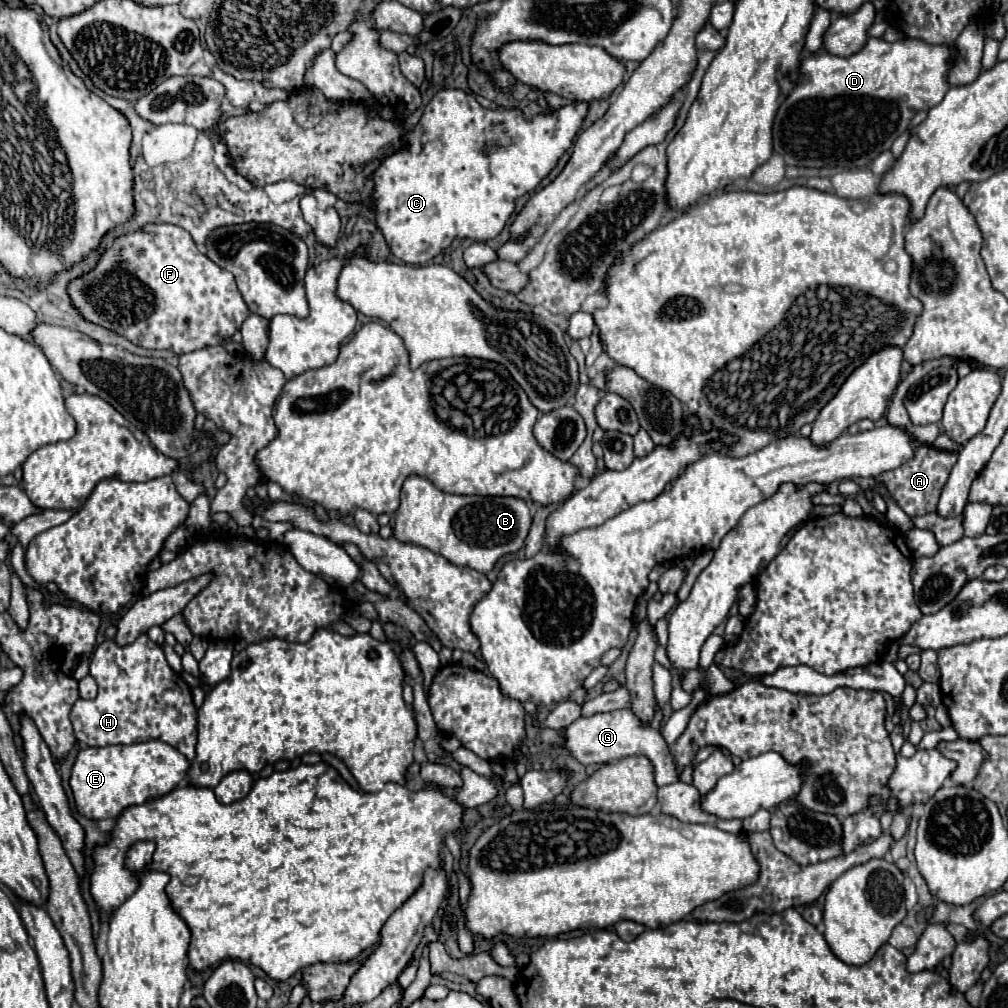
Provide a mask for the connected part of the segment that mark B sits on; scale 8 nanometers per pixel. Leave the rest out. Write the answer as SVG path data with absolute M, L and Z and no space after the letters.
M418 474L406 478L400 498L394 520L396 540L428 548L454 566L474 568L482 574L490 572L504 554L520 550L532 524L528 504L520 498L456 496L438 490L428 478Z

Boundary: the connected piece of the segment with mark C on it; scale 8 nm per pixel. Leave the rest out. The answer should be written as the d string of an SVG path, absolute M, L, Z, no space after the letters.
M444 88L440 92L434 94L434 98L428 102L428 106L424 108L424 114L420 118L420 122L406 132L404 140L408 142L408 148L402 148L400 152L388 156L382 160L380 168L374 172L374 204L376 204L376 220L378 220L378 228L382 230L382 234L386 236L386 242L392 250L392 254L408 264L426 264L428 260L432 260L436 254L440 254L444 248L448 248L452 244L454 238L472 238L472 240L478 240L478 242L486 242L486 240L492 240L496 238L502 228L506 226L508 218L512 216L514 208L516 208L516 200L522 198L524 194L532 192L538 188L538 184L554 170L554 166L558 164L560 156L572 146L572 140L576 136L576 132L580 130L582 126L582 120L586 116L586 110L588 106L586 104L570 104L570 106L564 106L548 116L536 116L532 122L526 122L522 112L516 110L516 108L498 108L498 110L488 110L488 108L482 108L478 104L478 100L472 96L472 94L466 94L462 90L456 90L456 88Z

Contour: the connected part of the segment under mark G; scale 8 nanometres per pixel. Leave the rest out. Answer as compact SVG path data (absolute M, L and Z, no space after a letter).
M632 708L606 712L606 714L594 714L588 718L580 716L576 722L572 722L564 730L564 734L566 734L566 748L584 766L606 764L606 762L620 760L626 756L648 756L654 764L654 776L656 776L658 786L672 784L678 780L678 774L674 770L674 762L670 760L670 754L668 754L668 744L664 742L662 734L658 730L654 730L650 724L642 722L634 714Z

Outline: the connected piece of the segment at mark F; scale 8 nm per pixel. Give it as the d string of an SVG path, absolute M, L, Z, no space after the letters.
M146 224L136 232L118 236L90 272L70 280L68 296L84 320L112 330L136 346L172 350L176 354L224 344L250 314L236 288L234 276L204 256L196 248L192 236L174 224Z

